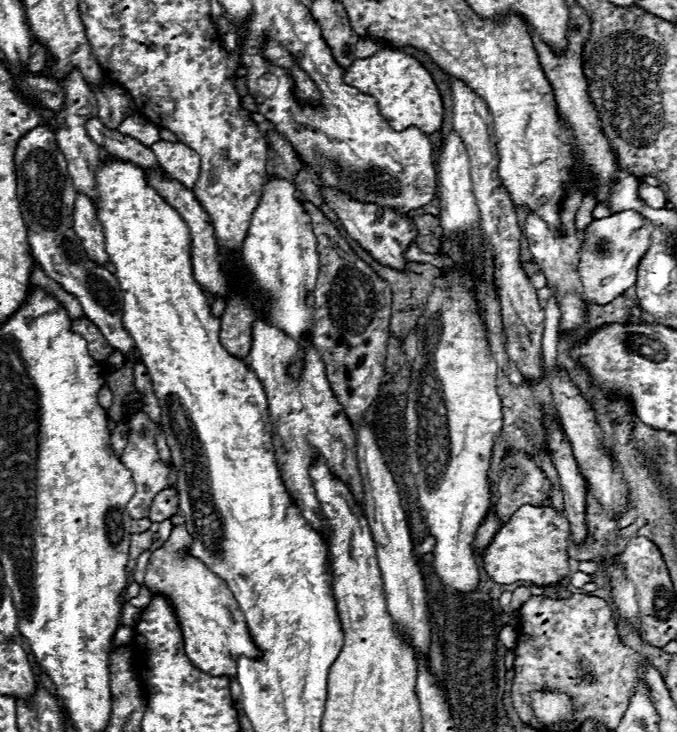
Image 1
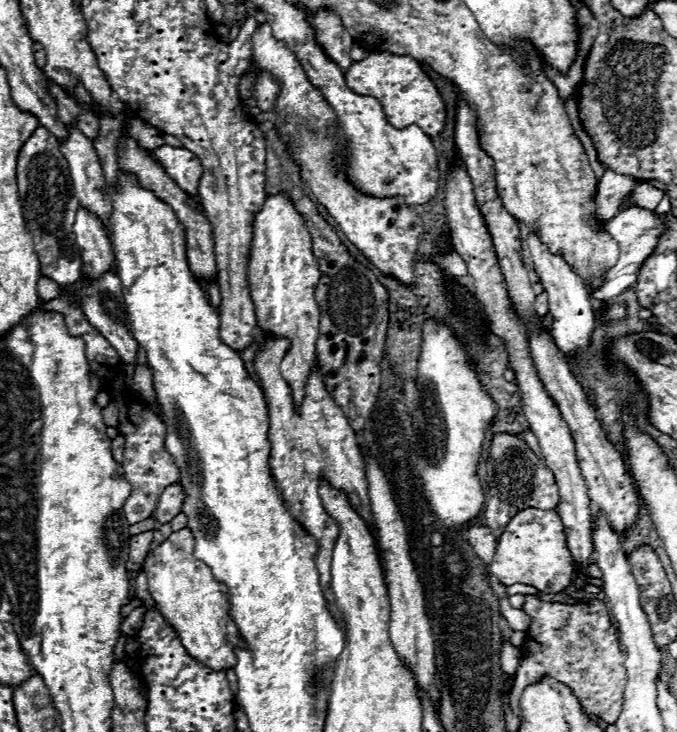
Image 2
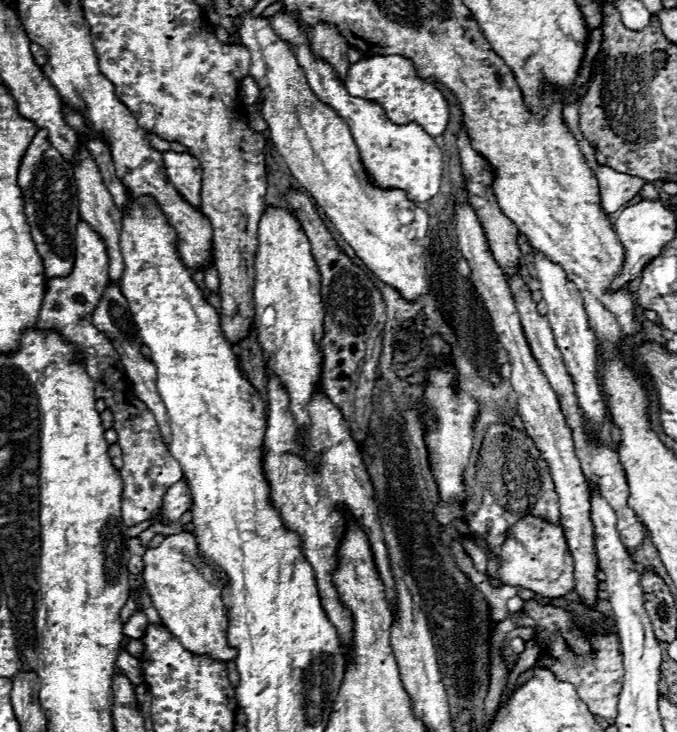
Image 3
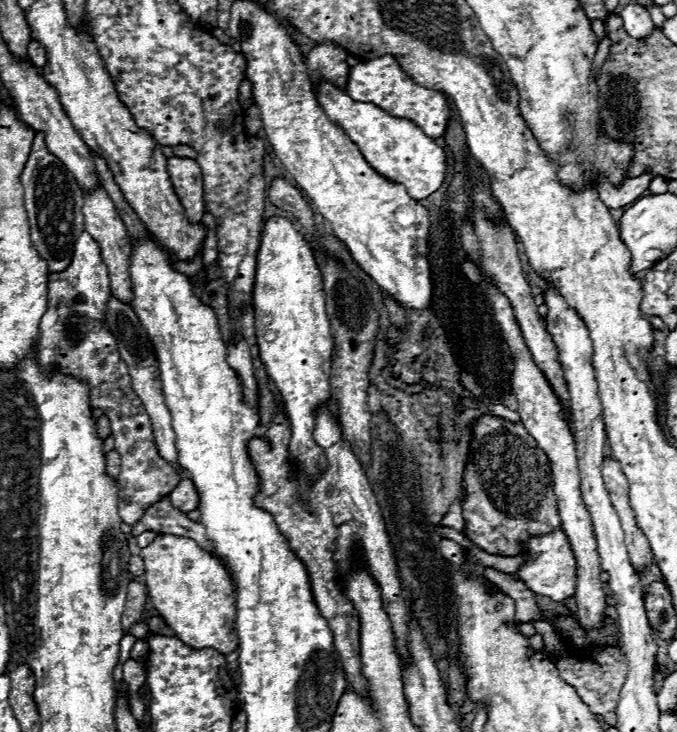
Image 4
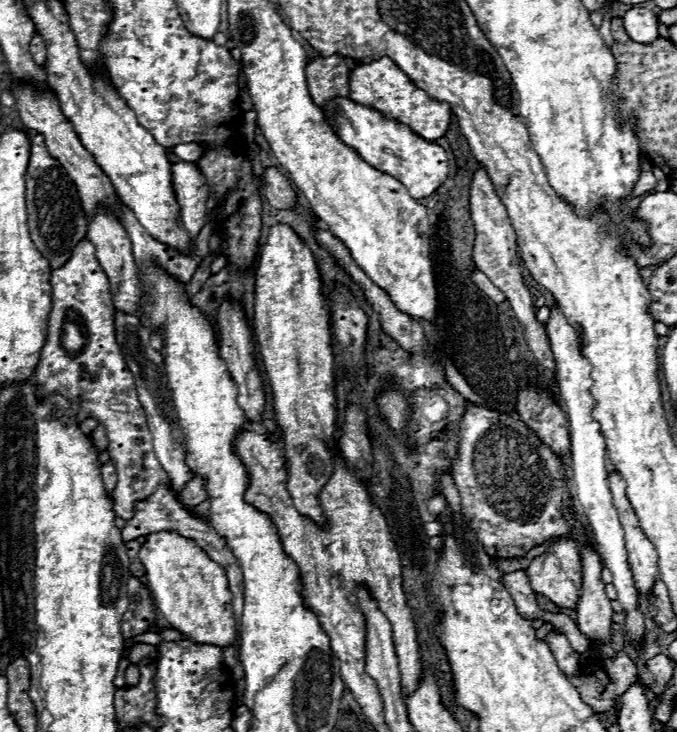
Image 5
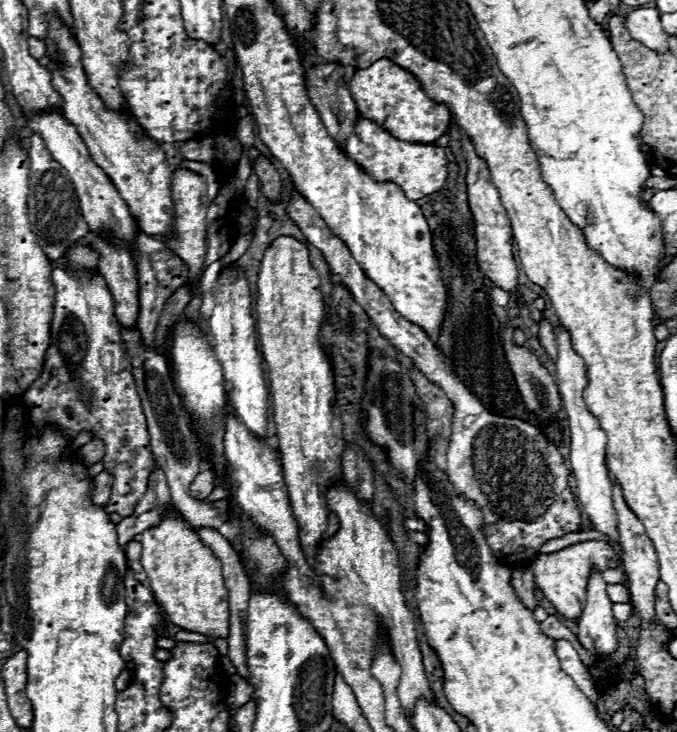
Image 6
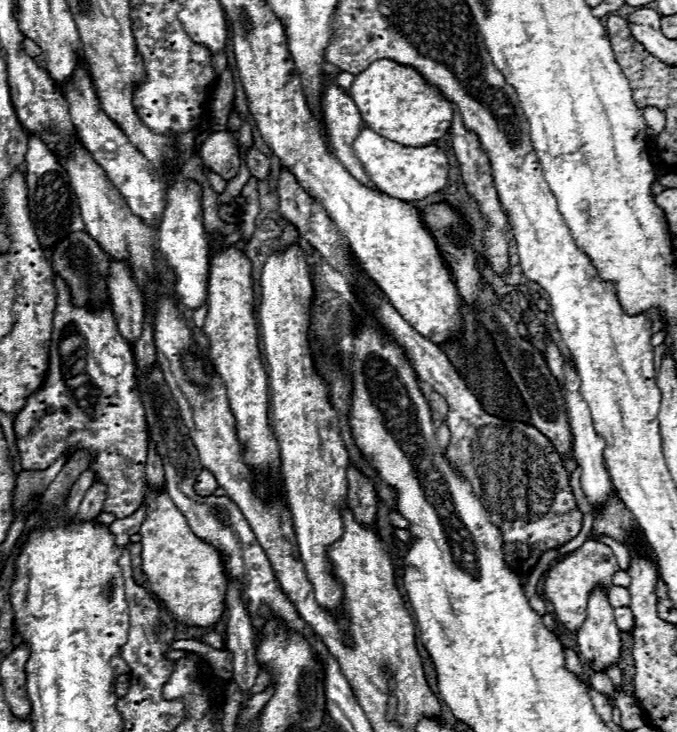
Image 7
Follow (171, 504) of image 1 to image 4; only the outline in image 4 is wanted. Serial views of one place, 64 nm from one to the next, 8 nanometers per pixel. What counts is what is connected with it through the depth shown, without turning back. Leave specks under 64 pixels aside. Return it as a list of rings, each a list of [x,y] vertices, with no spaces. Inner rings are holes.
[[[182,478],[178,482],[178,486],[168,494],[172,506],[176,506],[178,510],[184,510],[184,512],[190,512],[198,506],[198,494],[196,494],[196,488],[194,484],[188,480],[188,478]]]

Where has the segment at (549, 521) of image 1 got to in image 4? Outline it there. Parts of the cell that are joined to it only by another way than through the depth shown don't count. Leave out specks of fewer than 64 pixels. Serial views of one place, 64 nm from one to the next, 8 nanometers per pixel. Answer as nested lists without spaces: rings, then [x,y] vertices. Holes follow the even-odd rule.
[[[562,530],[532,536],[530,540],[524,542],[520,554],[530,554],[530,562],[524,562],[512,576],[516,580],[522,580],[528,590],[548,596],[556,602],[562,602],[562,600],[574,596],[574,592],[576,592],[576,560],[574,560],[570,542]]]

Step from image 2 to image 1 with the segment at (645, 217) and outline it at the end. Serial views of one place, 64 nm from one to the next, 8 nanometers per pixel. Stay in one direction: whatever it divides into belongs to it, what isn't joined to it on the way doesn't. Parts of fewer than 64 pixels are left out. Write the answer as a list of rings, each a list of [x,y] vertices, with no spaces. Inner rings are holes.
[[[634,210],[618,212],[602,220],[592,220],[582,232],[582,248],[578,262],[580,282],[584,286],[582,300],[602,306],[622,296],[630,286],[634,286],[638,264],[650,246],[650,234],[652,224]]]

